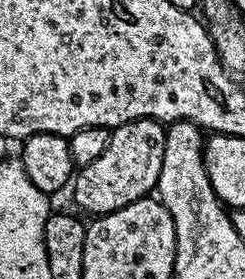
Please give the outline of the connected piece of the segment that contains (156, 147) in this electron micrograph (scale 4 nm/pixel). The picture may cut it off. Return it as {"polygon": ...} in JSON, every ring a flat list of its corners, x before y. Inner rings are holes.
{"polygon":[[151,117,116,126,105,151,93,163,81,166,73,178,74,201,83,209,81,212,101,215,120,211,120,207,128,207,128,203,153,194,164,163,166,130,163,122,154,121]]}

